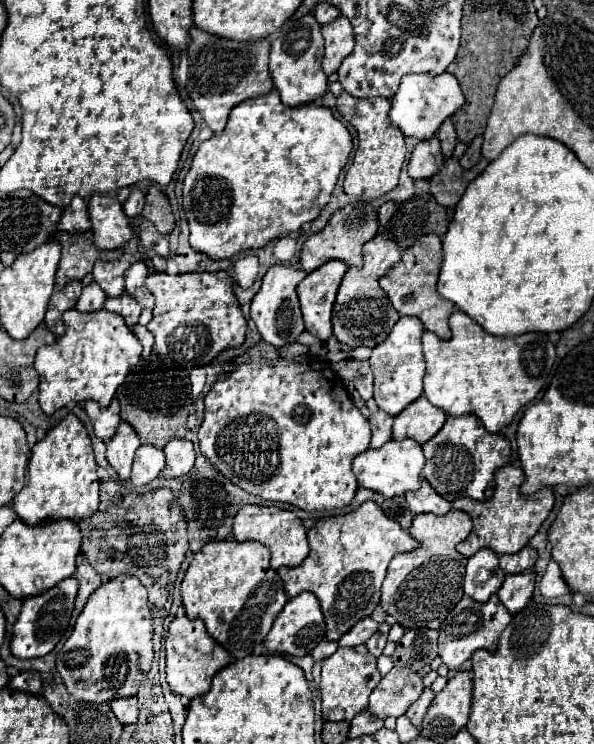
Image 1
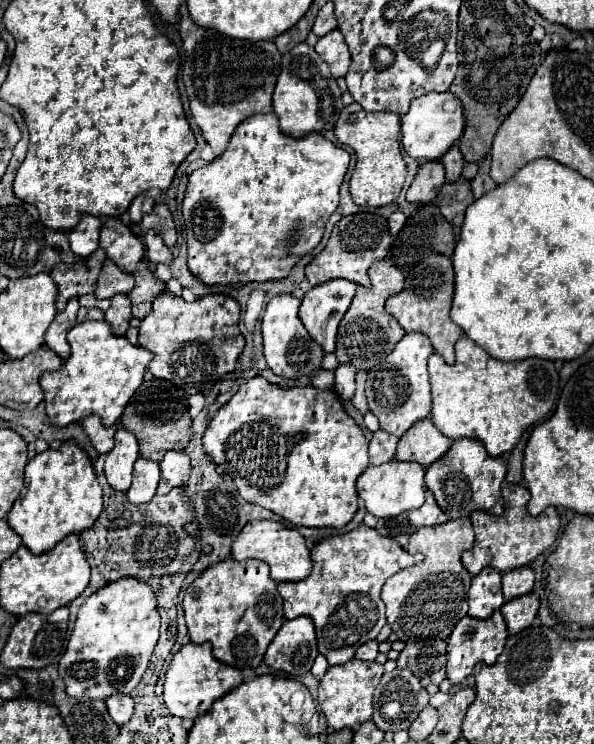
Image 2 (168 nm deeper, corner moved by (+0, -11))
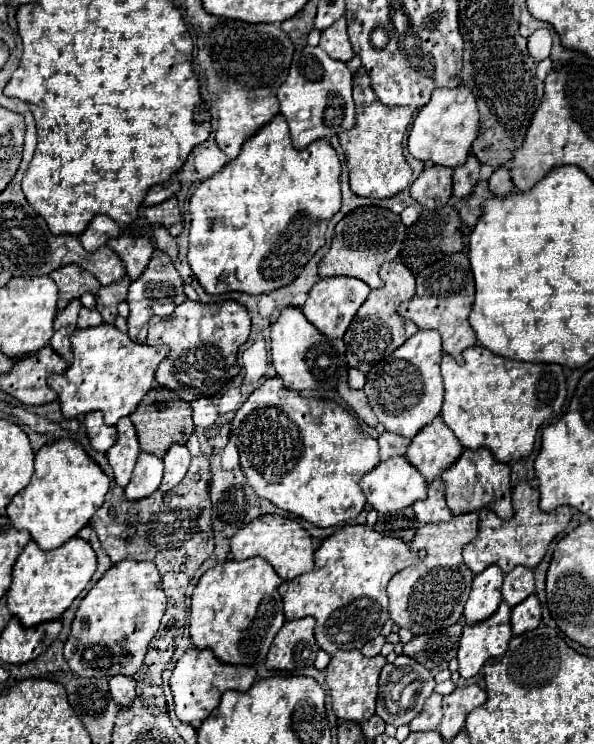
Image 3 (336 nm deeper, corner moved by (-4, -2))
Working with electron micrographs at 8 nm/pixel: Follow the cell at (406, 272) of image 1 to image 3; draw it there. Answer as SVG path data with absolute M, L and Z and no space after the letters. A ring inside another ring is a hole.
M464 252L448 254L442 260L426 266L416 276L416 294L398 306L398 314L412 320L418 328L434 328L442 336L442 348L452 354L456 362L462 362L462 350L476 344L476 334L468 324L468 310L474 298L474 282L470 272L470 262Z

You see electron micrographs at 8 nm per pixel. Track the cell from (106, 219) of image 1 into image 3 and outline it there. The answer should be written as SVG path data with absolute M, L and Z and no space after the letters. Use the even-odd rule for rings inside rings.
M122 234L122 236L110 238L108 246L124 262L130 280L136 280L142 274L144 266L148 264L148 258L154 252L152 244L150 244L150 238L146 238L146 236L128 236L128 234Z

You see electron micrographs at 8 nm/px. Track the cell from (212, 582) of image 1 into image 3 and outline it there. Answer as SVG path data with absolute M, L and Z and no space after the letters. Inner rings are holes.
M260 556L226 560L204 572L192 594L192 644L196 648L210 648L216 658L226 664L254 666L260 658L264 660L276 632L286 622L282 598L278 594L280 584L282 578L276 576L274 568Z

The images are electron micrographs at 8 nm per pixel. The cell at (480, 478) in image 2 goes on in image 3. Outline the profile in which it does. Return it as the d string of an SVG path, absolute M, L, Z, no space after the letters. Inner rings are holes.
M488 448L480 450L464 450L454 464L450 464L442 472L442 482L446 486L446 500L452 514L466 514L478 512L482 508L490 508L500 518L512 518L512 504L510 504L510 468L508 464L496 462Z

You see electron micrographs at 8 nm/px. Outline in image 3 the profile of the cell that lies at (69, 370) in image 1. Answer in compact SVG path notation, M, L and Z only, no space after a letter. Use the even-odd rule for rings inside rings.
M112 324L76 328L70 340L74 362L64 374L50 374L48 386L58 394L66 418L78 418L92 410L100 410L108 426L114 426L122 416L136 410L138 402L152 388L156 366L168 354L168 346L138 344Z

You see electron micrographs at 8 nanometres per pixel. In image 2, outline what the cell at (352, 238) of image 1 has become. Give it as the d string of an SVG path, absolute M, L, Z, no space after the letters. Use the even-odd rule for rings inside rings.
M358 213L342 217L334 229L332 235L322 249L320 255L312 259L312 263L306 267L306 279L310 285L322 285L330 279L348 279L356 285L368 287L368 269L372 263L382 261L392 245L392 235L388 229L388 221L374 213Z

